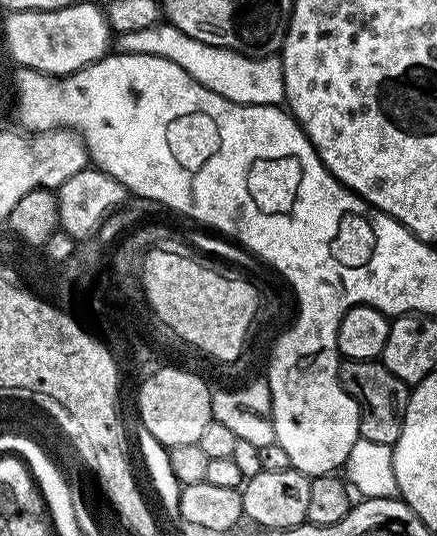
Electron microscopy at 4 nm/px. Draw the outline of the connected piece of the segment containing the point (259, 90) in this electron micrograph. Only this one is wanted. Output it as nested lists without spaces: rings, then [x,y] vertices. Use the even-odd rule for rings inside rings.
[[[166,23],[145,27],[145,31],[118,34],[117,49],[121,53],[153,55],[161,59],[169,59],[169,63],[177,63],[177,67],[181,67],[185,75],[197,79],[201,87],[209,87],[209,91],[217,91],[217,95],[238,105],[282,106],[284,104],[283,64],[275,55],[250,57],[225,47],[213,47],[209,43],[201,43],[201,39],[192,39],[191,36],[185,35],[185,31],[177,31],[177,27]]]

